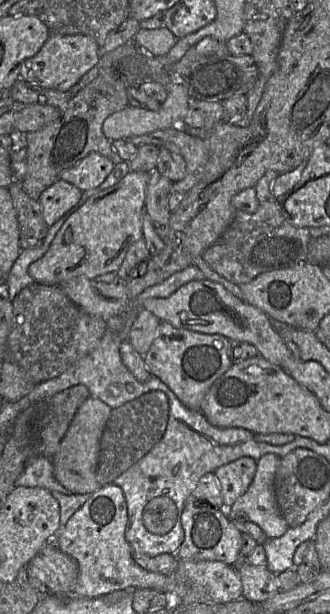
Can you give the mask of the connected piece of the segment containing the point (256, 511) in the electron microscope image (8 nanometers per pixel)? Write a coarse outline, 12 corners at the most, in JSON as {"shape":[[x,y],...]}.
{"shape":[[281,457],[257,461],[246,492],[227,508],[231,520],[257,524],[267,539],[288,530],[275,495]]}

